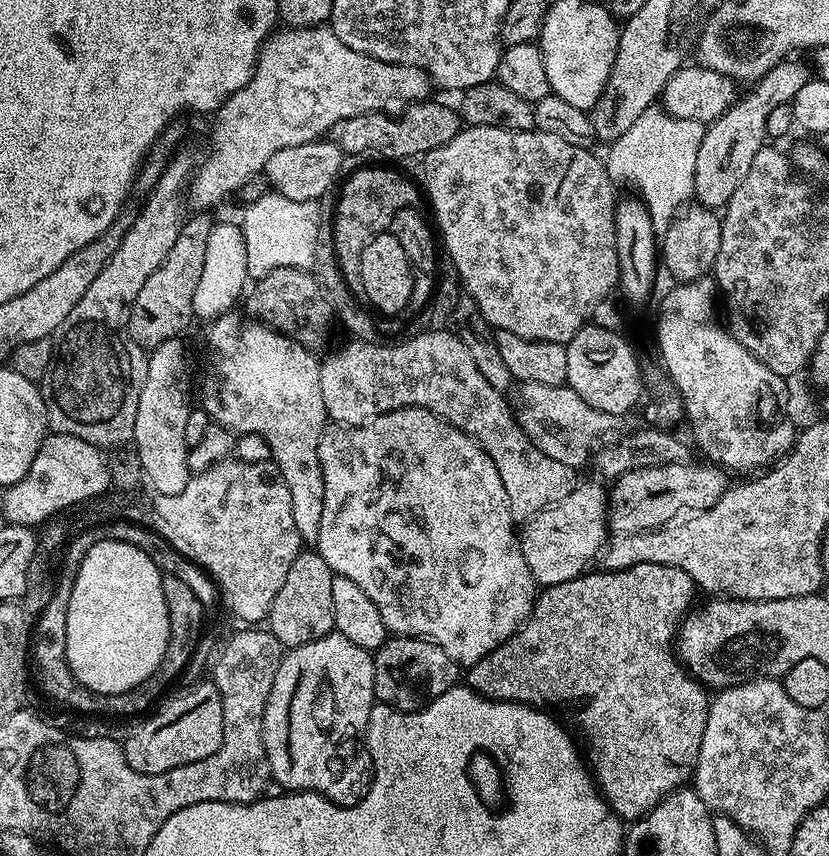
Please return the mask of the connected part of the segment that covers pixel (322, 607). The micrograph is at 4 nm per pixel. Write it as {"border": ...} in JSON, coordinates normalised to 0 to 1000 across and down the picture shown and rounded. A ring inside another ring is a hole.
{"border":[[[363,643],[355,657],[350,657],[345,680],[340,680],[335,694],[331,694],[321,725],[322,737],[328,738],[344,758],[379,750],[397,743],[403,736],[403,702],[398,694],[402,672],[398,661],[393,661],[393,652],[388,652],[380,643]]]}

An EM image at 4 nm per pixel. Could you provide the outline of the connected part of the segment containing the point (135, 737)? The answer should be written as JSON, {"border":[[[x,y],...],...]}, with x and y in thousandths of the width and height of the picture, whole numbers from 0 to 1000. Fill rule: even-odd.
{"border":[[[255,797],[232,799],[228,804],[210,810],[194,827],[193,825],[194,822],[179,836],[185,835],[180,841],[170,840],[168,842],[170,846],[147,864],[152,890],[166,904],[200,904],[200,900],[210,900],[215,895],[224,895],[229,890],[244,890],[248,886],[253,886],[253,881],[258,881],[263,876],[263,871],[268,871],[268,857],[270,856],[268,811],[263,811],[261,799]]]}

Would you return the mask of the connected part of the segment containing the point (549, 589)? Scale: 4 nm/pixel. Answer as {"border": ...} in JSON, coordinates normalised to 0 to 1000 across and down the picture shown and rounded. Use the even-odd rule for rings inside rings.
{"border":[[[771,659],[744,668],[714,667],[706,667],[691,678],[684,678],[677,682],[660,683],[648,695],[641,717],[624,738],[610,750],[602,752],[591,764],[586,764],[586,769],[581,769],[575,776],[563,782],[562,799],[563,803],[572,805],[575,813],[585,813],[589,818],[618,818],[622,822],[643,825],[682,822],[683,826],[690,827],[690,841],[700,849],[700,855],[704,859],[706,870],[703,869],[703,873],[707,875],[707,893],[724,929],[749,959],[766,960],[773,958],[789,942],[794,942],[794,937],[801,931],[807,930],[818,921],[826,919],[836,910],[837,898],[842,890],[842,876],[847,871],[847,853],[852,853],[856,808],[829,780],[821,777],[813,761],[818,735],[825,721],[831,718],[836,709],[835,700],[842,695],[842,688],[840,681],[832,675],[832,671],[828,671],[828,666],[818,666],[818,661]]]}

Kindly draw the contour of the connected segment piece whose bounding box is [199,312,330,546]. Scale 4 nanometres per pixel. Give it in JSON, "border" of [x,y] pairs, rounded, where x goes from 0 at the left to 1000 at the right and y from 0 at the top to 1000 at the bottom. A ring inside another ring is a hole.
{"border":[[[275,364],[271,369],[263,370],[251,383],[251,407],[265,419],[265,430],[258,431],[247,442],[240,471],[250,481],[252,492],[259,493],[264,499],[291,509],[310,505],[317,512],[323,520],[327,541],[333,543],[334,551],[345,563],[345,572],[350,572],[355,591],[355,614],[359,614],[363,632],[376,638],[384,629],[384,614],[388,614],[391,581],[384,521],[398,495],[393,470],[388,470],[386,421],[376,417],[357,398],[361,396],[329,383],[326,379],[291,369]]]}

